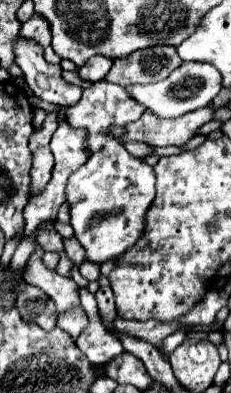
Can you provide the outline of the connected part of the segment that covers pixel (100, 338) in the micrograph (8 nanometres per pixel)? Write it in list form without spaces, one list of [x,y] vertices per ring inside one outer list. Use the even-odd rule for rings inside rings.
[[[80,289],[80,301],[88,315],[88,327],[80,333],[80,337],[76,339],[76,345],[90,363],[94,363],[94,365],[108,363],[116,355],[120,355],[124,351],[124,347],[122,347],[120,339],[102,323],[94,295],[88,293],[86,289]]]

